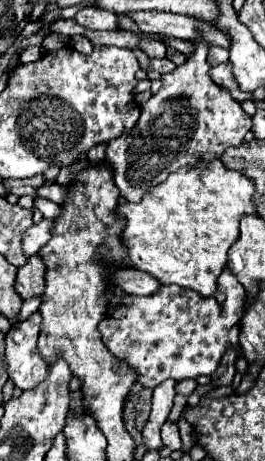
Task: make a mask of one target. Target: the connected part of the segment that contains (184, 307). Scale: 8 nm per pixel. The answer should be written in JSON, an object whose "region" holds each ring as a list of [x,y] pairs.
{"region":[[[228,267],[218,277],[218,289],[224,293],[224,301],[218,301],[216,297],[202,297],[190,289],[180,289],[176,285],[160,287],[160,291],[150,297],[134,297],[134,295],[124,297],[122,301],[112,303],[114,305],[112,315],[108,319],[104,319],[98,329],[102,333],[106,347],[118,359],[122,359],[130,367],[134,367],[138,373],[138,381],[148,389],[154,389],[164,379],[182,381],[182,379],[196,379],[200,375],[212,375],[216,371],[222,355],[230,347],[228,329],[232,329],[244,315],[242,313],[244,311],[242,285],[238,283],[238,279],[234,279],[234,275],[230,275]]]}

